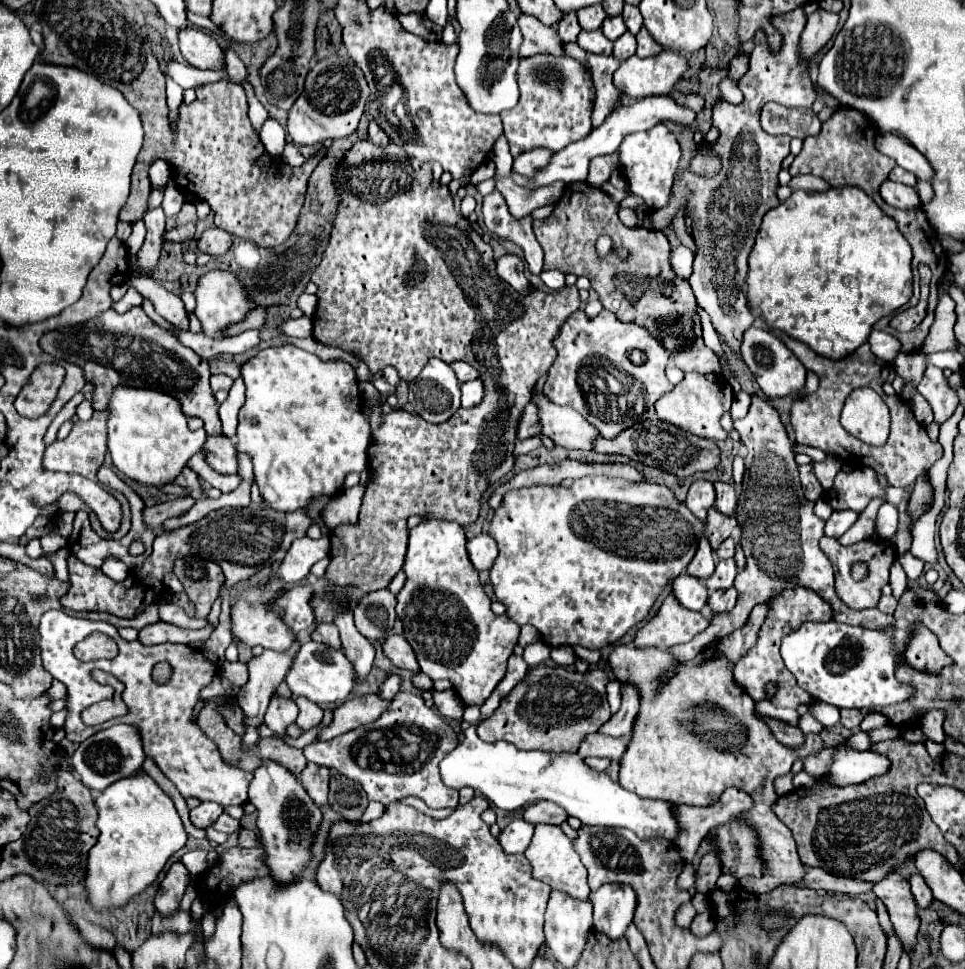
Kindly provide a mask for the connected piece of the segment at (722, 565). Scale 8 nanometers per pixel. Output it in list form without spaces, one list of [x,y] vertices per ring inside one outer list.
[[[724,559],[724,561],[718,561],[716,565],[716,571],[710,579],[704,581],[704,585],[708,587],[708,591],[716,591],[716,589],[730,589],[732,583],[734,583],[734,577],[736,577],[736,563],[734,559]]]

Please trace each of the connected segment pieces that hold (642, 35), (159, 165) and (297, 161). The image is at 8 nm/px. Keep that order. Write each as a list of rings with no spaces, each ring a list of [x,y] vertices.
[[[644,27],[636,35],[636,41],[638,41],[638,51],[636,51],[638,57],[654,57],[654,55],[658,55],[662,51],[662,47],[650,37],[650,33]]]
[[[156,159],[152,165],[150,165],[150,181],[154,187],[162,187],[166,185],[170,179],[170,167],[164,159]]]
[[[293,143],[286,144],[281,157],[285,163],[292,167],[299,167],[306,161],[297,146]]]

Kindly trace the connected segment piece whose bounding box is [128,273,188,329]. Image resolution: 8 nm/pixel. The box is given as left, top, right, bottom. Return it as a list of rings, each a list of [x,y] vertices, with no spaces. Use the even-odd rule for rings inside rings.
[[[136,273],[130,275],[128,283],[134,285],[134,289],[138,289],[140,295],[148,297],[154,303],[156,313],[160,317],[164,317],[168,323],[172,323],[178,329],[188,329],[188,315],[186,315],[182,299],[178,295],[166,291],[154,279],[142,277],[142,275],[136,275]]]

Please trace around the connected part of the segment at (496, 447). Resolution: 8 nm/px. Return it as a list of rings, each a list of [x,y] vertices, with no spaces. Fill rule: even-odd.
[[[362,141],[356,143],[344,157],[344,167],[338,169],[338,179],[340,179],[340,209],[338,209],[338,217],[334,223],[334,231],[330,237],[330,245],[324,251],[322,263],[316,269],[316,273],[312,275],[312,281],[318,285],[318,309],[312,315],[312,337],[316,341],[320,341],[322,345],[328,347],[340,347],[344,351],[350,351],[352,355],[360,357],[368,369],[376,375],[378,371],[382,371],[386,365],[396,367],[400,379],[414,379],[418,377],[418,373],[422,371],[422,367],[426,365],[426,361],[430,357],[440,357],[444,363],[454,363],[454,361],[466,361],[472,367],[476,367],[476,371],[480,373],[480,379],[484,383],[484,399],[482,403],[478,403],[472,409],[458,409],[446,423],[432,424],[425,421],[421,416],[408,413],[401,409],[393,409],[389,414],[384,415],[383,424],[378,431],[374,431],[372,435],[372,445],[368,449],[368,461],[370,461],[370,477],[372,481],[366,487],[366,493],[362,497],[362,507],[360,507],[360,519],[356,525],[342,525],[336,527],[330,533],[330,565],[326,569],[326,579],[334,585],[354,585],[358,587],[362,593],[370,593],[370,591],[378,591],[378,589],[386,589],[390,585],[390,581],[394,579],[394,575],[402,569],[404,557],[406,557],[406,541],[408,541],[408,527],[406,527],[406,519],[410,515],[420,515],[424,519],[444,519],[444,521],[456,521],[462,527],[474,523],[480,515],[480,499],[484,495],[484,491],[488,489],[490,483],[500,481],[506,473],[512,471],[514,467],[514,445],[516,445],[516,433],[518,433],[518,423],[522,417],[522,411],[526,407],[526,403],[530,403],[530,395],[534,391],[536,381],[548,373],[554,357],[556,357],[556,349],[552,345],[552,339],[558,331],[558,327],[568,319],[570,313],[574,313],[580,307],[580,295],[576,287],[562,287],[560,291],[554,293],[544,293],[540,289],[530,287],[530,295],[518,295],[518,291],[514,291],[502,277],[498,277],[496,273],[496,265],[494,265],[494,257],[492,257],[492,247],[488,243],[482,241],[482,237],[472,229],[470,221],[466,217],[462,217],[452,203],[452,195],[448,191],[448,187],[442,187],[438,181],[432,179],[432,169],[428,163],[422,163],[418,159],[410,159],[406,157],[406,153],[402,151],[402,147],[390,143],[388,147],[376,147],[370,141]],[[356,157],[374,157],[374,161],[368,161],[364,165],[352,167],[350,159]],[[476,341],[484,347],[484,351],[476,351],[474,345]]]

